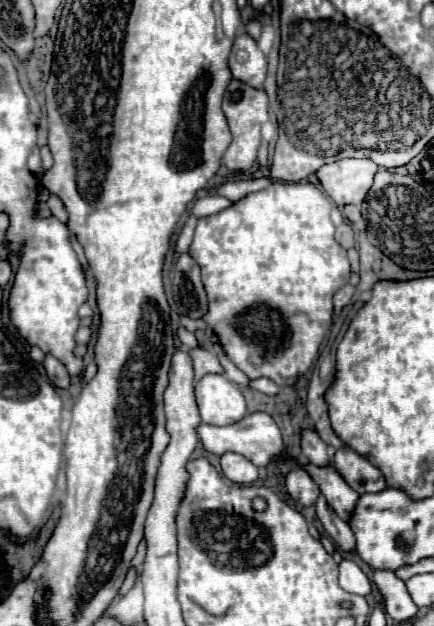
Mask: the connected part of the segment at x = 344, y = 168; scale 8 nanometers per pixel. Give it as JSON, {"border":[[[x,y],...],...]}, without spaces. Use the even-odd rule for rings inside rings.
{"border":[[[341,159],[323,165],[315,175],[337,205],[361,205],[373,185],[377,165],[369,159]]]}

